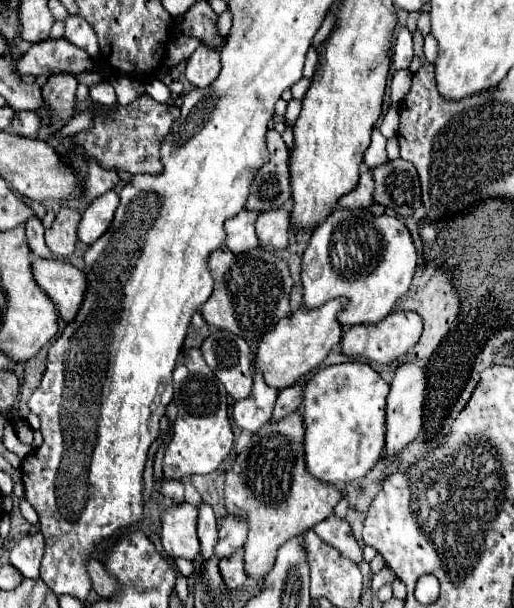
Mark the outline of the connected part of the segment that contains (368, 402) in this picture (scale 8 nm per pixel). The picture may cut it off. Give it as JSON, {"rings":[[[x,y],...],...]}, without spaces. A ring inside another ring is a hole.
{"rings":[[[359,361],[325,367],[307,381],[299,413],[305,427],[305,465],[313,477],[343,487],[353,477],[363,477],[363,473],[381,459],[385,445],[387,393],[389,385],[379,373]],[[309,445],[315,445],[313,453],[309,453]]]}

